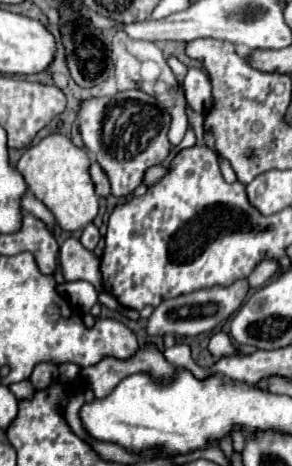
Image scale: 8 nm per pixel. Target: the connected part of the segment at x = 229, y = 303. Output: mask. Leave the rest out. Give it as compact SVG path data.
M238 280L232 286L214 286L210 290L198 290L192 294L182 294L178 298L164 300L154 314L148 318L146 332L150 336L164 336L164 334L174 334L174 336L196 336L206 330L212 330L216 324L220 324L224 318L234 314L246 300L248 296L248 280Z

